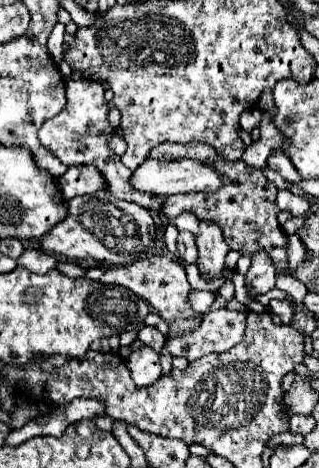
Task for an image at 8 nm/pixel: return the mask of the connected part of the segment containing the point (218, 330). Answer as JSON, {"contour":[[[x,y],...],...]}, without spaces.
{"contour":[[[249,308],[239,312],[239,310],[213,310],[209,314],[203,316],[199,328],[195,328],[195,332],[185,332],[183,336],[169,336],[165,346],[169,350],[171,356],[183,356],[189,362],[205,356],[205,354],[213,354],[213,352],[225,352],[229,348],[233,348],[235,344],[241,342],[243,332],[245,332],[245,324],[247,324],[247,316],[249,316]]]}

